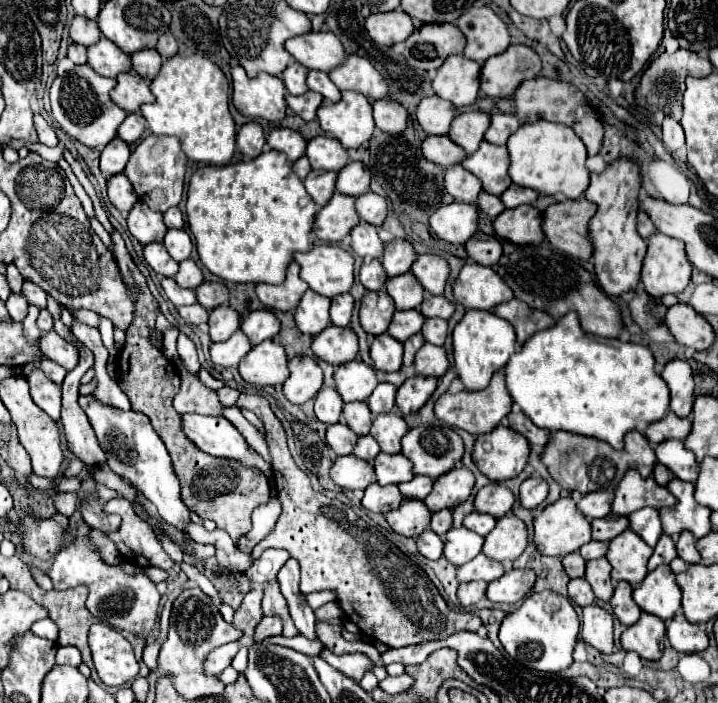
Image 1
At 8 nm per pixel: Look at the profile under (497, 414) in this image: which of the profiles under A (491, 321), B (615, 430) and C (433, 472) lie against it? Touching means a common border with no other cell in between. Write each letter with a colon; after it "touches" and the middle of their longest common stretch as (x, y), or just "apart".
A: touches (486, 387)
B: touches (506, 386)
C: touches (448, 425)

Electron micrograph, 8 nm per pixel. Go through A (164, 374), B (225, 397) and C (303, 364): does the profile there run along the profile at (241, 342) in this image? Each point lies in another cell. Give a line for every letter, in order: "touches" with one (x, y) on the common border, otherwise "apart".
A: apart
B: apart
C: apart

